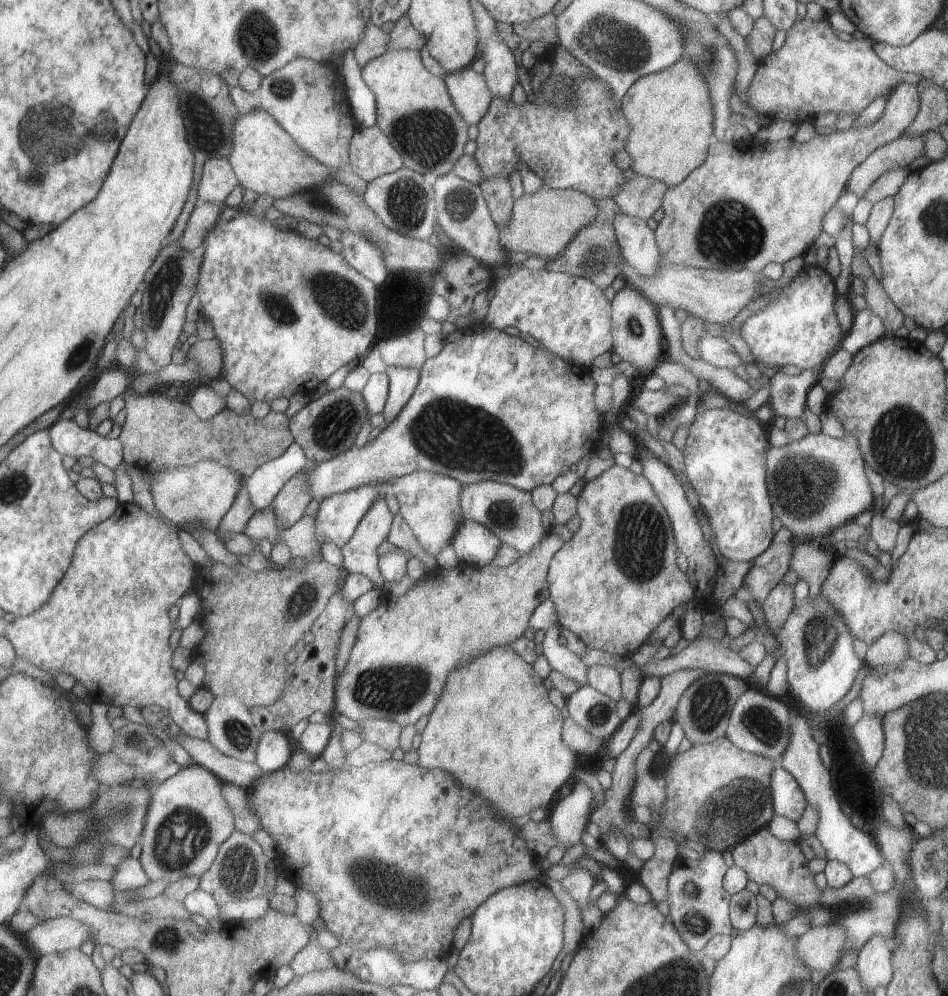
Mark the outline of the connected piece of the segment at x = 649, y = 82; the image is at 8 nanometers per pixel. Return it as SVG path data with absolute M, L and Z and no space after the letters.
M680 58L664 70L640 77L624 94L621 108L630 124L625 151L634 160L631 168L636 174L660 180L668 187L676 186L708 158L708 148L714 141L714 108L708 80L704 80L692 58Z

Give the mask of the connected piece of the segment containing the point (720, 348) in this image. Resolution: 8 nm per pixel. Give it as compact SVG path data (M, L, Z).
M710 333L704 334L704 336L700 338L700 342L698 342L698 352L700 352L702 360L714 364L714 366L730 370L735 370L739 366L746 366L725 338L720 338Z

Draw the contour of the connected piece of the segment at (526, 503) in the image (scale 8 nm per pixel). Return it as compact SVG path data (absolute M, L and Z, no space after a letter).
M496 481L463 485L460 510L463 520L473 520L489 528L502 543L516 548L520 555L530 554L549 531L544 531L542 512L533 503L531 492Z

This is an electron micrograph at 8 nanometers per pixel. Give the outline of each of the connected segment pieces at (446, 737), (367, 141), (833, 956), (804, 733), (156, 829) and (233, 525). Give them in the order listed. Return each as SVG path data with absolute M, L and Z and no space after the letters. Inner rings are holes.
M510 645L490 648L482 656L460 664L448 676L444 694L421 732L418 766L450 772L464 788L484 796L500 819L515 820L536 808L545 808L560 787L572 781L574 770L580 767L578 756L562 740L562 711L552 704L548 693L543 678Z
M377 124L356 129L349 144L348 169L369 183L402 167L402 157Z
M842 924L810 927L798 937L798 956L812 971L830 972L846 951L848 936Z
M790 710L790 744L784 750L779 765L790 772L798 781L806 796L807 804L816 808L819 818L815 834L825 848L827 858L829 860L840 860L846 864L854 877L868 877L870 872L874 872L880 865L888 862L882 856L875 836L858 830L850 818L845 816L840 809L838 799L836 799L836 794L832 788L830 771L826 770L826 766L820 759L818 753L820 744L814 739L810 727L810 722L803 715Z
M198 763L183 767L175 775L166 778L152 790L146 822L142 830L141 855L139 858L144 873L151 882L174 884L182 878L201 877L208 872L216 858L220 845L235 831L234 814L222 796L223 782Z
M243 479L242 486L238 486L238 492L236 492L233 503L220 521L216 531L220 534L244 533L248 520L252 518L255 512L256 508L250 500L248 488L246 488L246 482Z

